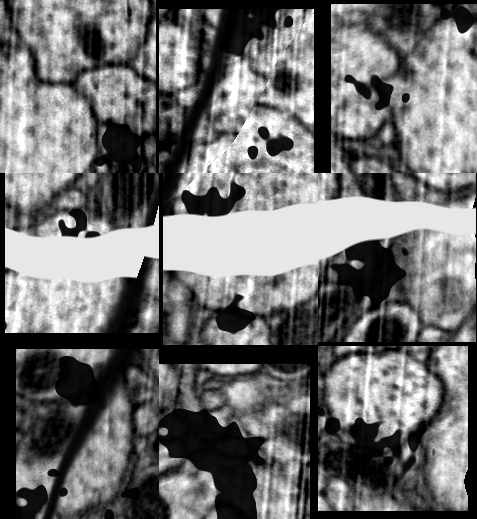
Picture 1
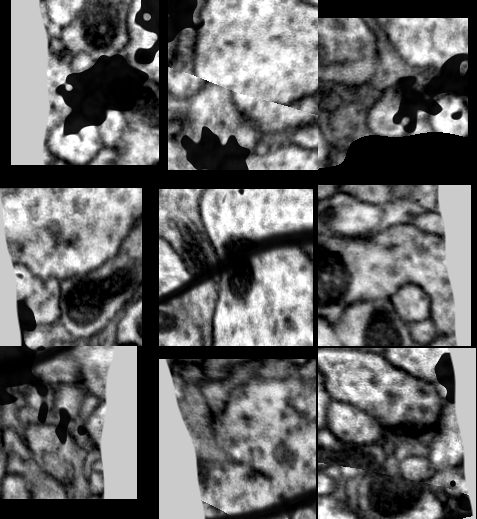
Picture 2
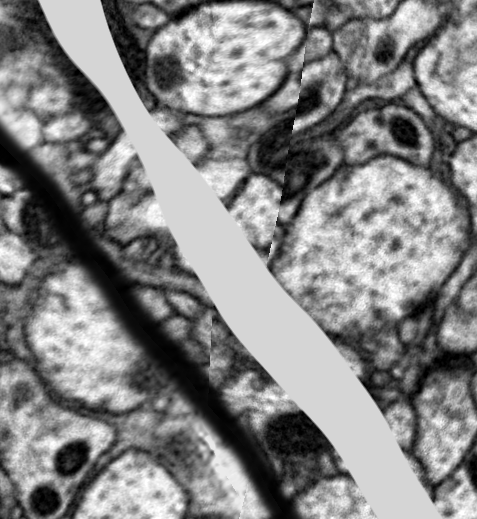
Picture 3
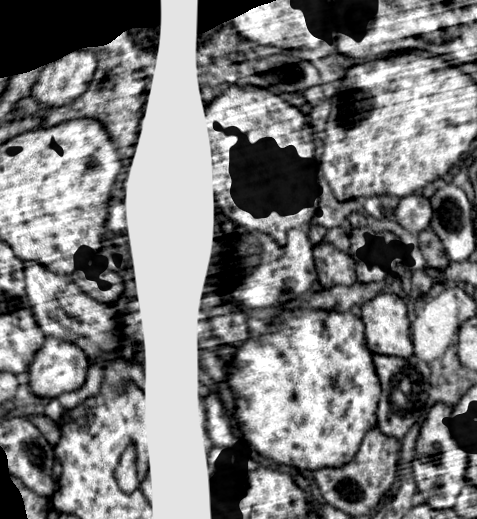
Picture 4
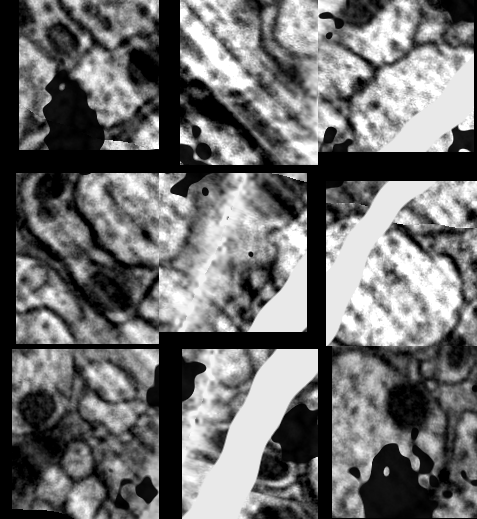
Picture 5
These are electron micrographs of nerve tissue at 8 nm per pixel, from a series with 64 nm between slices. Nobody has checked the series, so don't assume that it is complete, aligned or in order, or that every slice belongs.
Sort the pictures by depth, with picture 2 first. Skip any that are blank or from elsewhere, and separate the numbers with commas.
2, 1, 3, 4, 5

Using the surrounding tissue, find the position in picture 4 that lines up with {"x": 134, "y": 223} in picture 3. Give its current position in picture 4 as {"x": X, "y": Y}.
{"x": 442, "y": 301}

